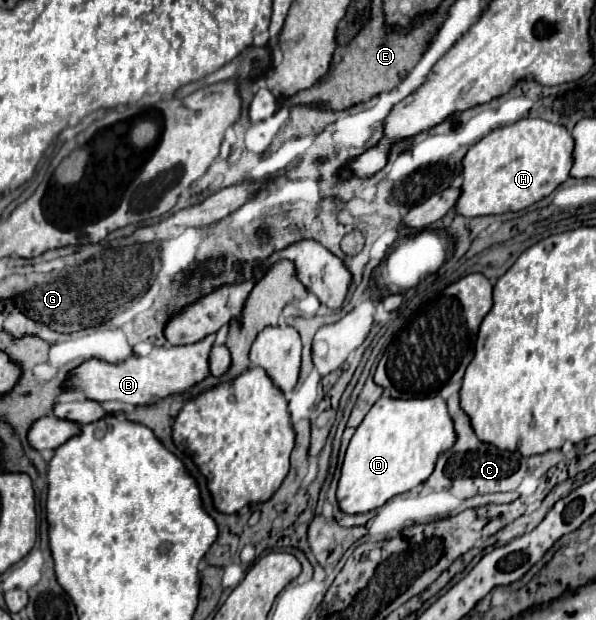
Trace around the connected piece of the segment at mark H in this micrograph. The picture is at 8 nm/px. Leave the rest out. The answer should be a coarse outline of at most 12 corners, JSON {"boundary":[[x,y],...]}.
{"boundary":[[523,118],[463,158],[455,210],[519,212],[569,178],[573,136]]}

